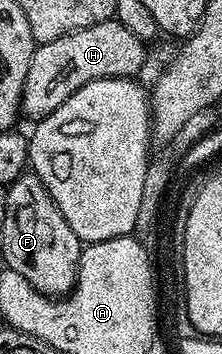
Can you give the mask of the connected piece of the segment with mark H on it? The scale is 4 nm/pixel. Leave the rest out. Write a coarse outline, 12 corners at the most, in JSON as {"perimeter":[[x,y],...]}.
{"perimeter":[[112,18],[36,47],[24,117],[101,78],[138,77],[145,41]]}

